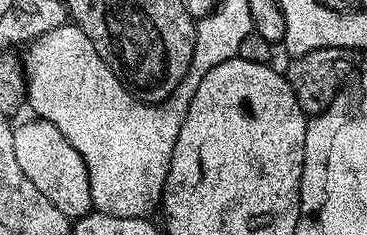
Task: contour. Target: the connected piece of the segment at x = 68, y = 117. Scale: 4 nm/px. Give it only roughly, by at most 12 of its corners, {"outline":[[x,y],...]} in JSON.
{"outline":[[78,26],[31,42],[26,105],[92,207],[161,204],[184,101],[139,101]]}

